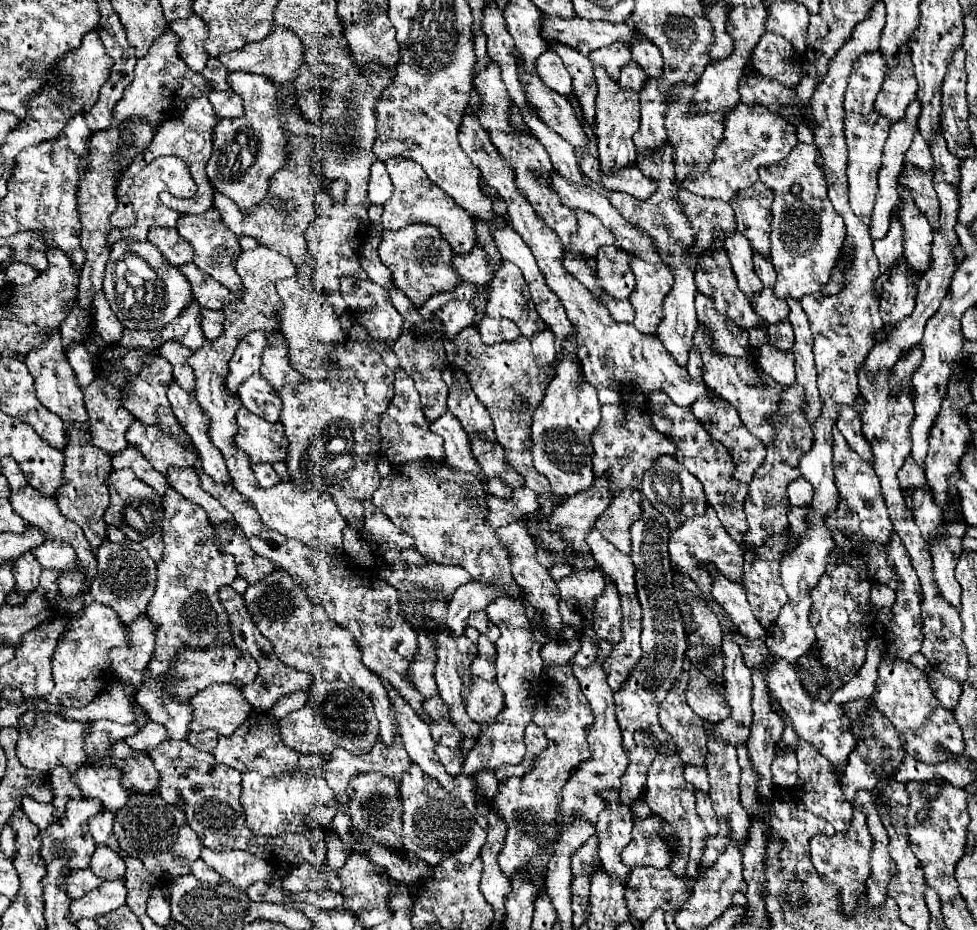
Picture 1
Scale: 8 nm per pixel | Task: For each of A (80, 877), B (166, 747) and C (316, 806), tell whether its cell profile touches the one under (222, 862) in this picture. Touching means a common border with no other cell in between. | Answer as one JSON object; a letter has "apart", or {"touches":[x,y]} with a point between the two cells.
{"A":"apart","B":{"touches":[242,850]},"C":"apart"}

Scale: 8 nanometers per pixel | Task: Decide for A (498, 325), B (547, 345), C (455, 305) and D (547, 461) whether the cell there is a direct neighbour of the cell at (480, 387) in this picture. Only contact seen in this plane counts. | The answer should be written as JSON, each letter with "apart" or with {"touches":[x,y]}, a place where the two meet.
{"A":{"touches":[494,343]},"B":{"touches":[535,356]},"C":{"touches":[460,331]},"D":{"touches":[529,434]}}

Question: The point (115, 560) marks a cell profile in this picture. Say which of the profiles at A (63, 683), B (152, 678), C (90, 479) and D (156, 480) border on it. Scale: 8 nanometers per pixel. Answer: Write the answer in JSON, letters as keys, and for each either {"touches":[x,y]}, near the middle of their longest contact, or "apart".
{"A":{"touches":[112,610]},"B":{"touches":[154,588]},"C":{"touches":[100,545]},"D":"apart"}

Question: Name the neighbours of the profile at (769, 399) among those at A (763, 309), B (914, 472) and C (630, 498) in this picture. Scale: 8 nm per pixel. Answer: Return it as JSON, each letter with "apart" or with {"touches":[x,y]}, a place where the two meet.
{"A":"apart","B":"apart","C":"apart"}

